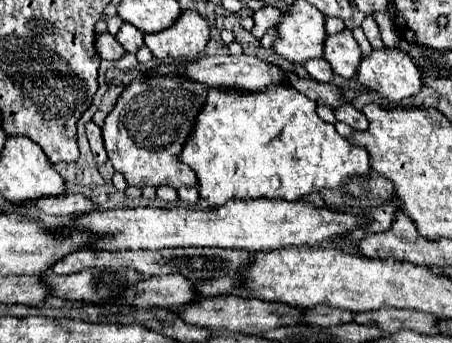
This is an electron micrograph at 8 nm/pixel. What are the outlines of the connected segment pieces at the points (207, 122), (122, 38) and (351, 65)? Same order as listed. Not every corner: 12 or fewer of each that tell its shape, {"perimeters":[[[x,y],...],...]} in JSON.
{"perimeters":[[[288,85],[208,91],[180,161],[210,207],[368,173]],[[124,23],[116,41],[128,53],[136,53],[144,43],[144,33]],[[344,29],[324,41],[322,57],[344,79],[356,75],[362,51]]]}

